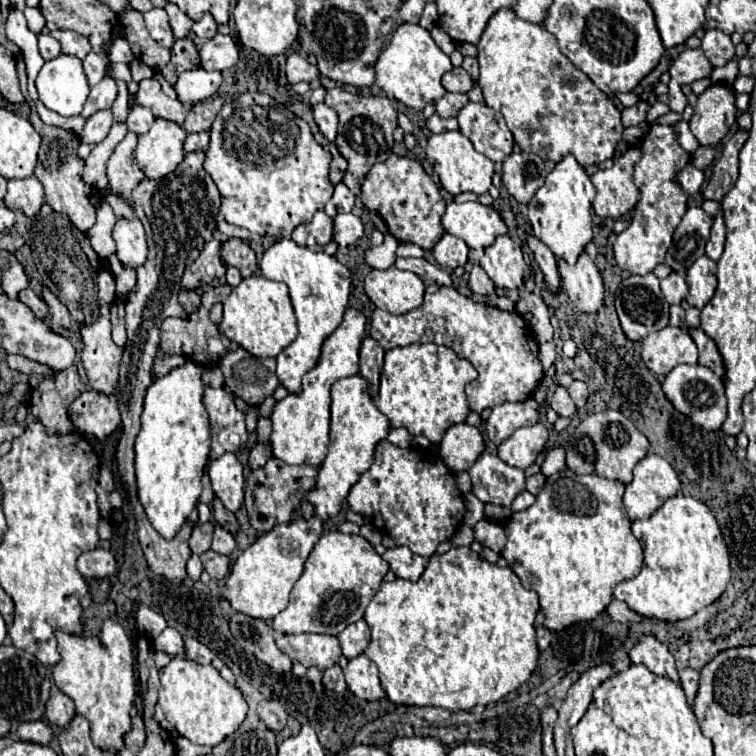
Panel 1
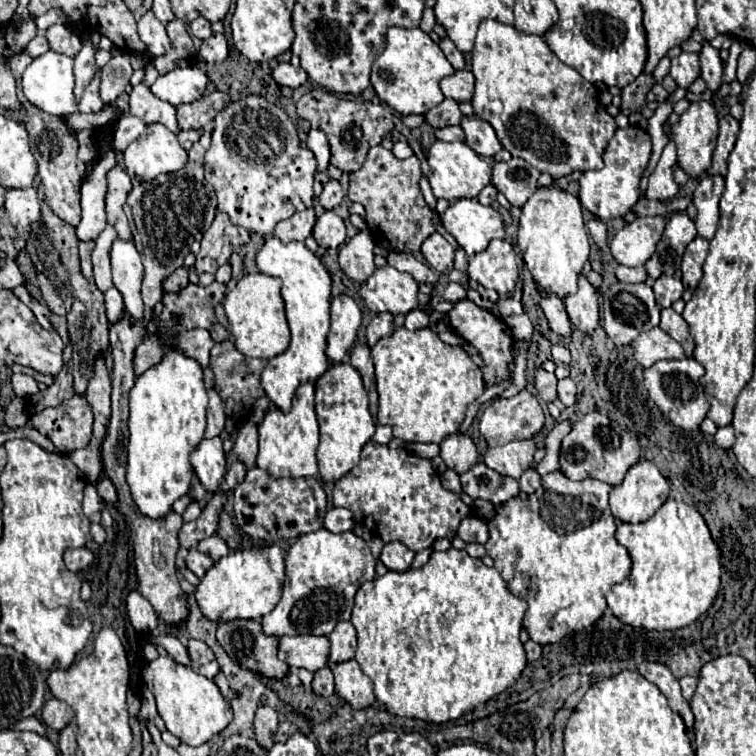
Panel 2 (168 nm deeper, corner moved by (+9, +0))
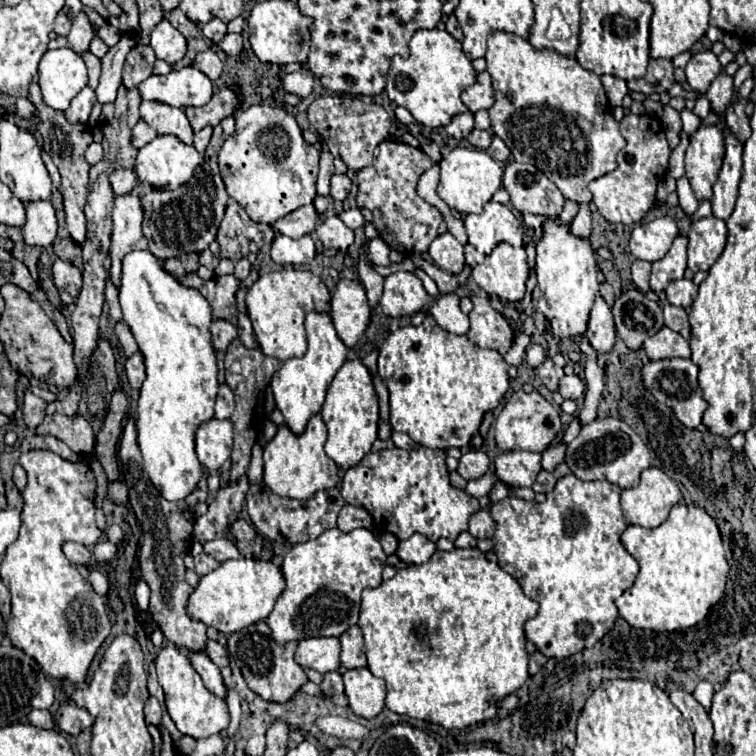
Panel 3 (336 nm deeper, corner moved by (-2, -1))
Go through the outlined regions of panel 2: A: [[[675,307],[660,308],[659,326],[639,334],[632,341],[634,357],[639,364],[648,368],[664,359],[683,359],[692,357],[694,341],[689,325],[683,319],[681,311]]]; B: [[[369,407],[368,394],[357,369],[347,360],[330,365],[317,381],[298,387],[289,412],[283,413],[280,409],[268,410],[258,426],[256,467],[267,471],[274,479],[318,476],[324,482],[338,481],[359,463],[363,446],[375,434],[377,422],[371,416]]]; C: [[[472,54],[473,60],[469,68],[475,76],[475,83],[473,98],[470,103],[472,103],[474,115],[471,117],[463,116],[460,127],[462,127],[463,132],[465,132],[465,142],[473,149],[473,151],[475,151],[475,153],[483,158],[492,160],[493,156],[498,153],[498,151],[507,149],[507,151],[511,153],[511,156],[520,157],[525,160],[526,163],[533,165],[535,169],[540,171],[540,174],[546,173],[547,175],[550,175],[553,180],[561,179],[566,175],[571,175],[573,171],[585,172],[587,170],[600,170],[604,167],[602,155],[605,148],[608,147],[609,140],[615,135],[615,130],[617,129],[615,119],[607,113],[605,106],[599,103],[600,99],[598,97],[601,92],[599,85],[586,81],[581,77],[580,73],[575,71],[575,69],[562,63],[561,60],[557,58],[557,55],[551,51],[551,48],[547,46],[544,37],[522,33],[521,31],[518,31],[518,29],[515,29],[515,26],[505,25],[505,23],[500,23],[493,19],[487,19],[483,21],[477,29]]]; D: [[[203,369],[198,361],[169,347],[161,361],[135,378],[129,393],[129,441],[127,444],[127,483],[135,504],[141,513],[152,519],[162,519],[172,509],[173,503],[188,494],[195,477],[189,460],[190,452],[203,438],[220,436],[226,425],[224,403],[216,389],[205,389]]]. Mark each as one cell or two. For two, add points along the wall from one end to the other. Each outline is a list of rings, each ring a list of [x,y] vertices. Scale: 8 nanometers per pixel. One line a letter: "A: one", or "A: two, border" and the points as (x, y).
A: two, border (658, 326), (678, 342), (686, 355)
B: two, border (314, 383), (313, 402), (319, 429), (319, 441), (315, 452), (318, 475)
C: two, border (474, 115), (476, 114), (482, 118), (493, 129), (502, 148)
D: two, border (208, 390), (205, 414), (204, 437)

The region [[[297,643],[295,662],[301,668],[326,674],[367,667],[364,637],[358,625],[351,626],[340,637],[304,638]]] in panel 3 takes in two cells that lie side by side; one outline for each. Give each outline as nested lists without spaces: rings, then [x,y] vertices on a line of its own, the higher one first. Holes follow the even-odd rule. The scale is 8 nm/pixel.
[[[358,625],[351,626],[339,637],[341,642],[340,663],[342,669],[367,667],[365,642]]]
[[[313,637],[297,641],[295,662],[304,669],[314,669],[320,674],[342,670],[339,637]]]

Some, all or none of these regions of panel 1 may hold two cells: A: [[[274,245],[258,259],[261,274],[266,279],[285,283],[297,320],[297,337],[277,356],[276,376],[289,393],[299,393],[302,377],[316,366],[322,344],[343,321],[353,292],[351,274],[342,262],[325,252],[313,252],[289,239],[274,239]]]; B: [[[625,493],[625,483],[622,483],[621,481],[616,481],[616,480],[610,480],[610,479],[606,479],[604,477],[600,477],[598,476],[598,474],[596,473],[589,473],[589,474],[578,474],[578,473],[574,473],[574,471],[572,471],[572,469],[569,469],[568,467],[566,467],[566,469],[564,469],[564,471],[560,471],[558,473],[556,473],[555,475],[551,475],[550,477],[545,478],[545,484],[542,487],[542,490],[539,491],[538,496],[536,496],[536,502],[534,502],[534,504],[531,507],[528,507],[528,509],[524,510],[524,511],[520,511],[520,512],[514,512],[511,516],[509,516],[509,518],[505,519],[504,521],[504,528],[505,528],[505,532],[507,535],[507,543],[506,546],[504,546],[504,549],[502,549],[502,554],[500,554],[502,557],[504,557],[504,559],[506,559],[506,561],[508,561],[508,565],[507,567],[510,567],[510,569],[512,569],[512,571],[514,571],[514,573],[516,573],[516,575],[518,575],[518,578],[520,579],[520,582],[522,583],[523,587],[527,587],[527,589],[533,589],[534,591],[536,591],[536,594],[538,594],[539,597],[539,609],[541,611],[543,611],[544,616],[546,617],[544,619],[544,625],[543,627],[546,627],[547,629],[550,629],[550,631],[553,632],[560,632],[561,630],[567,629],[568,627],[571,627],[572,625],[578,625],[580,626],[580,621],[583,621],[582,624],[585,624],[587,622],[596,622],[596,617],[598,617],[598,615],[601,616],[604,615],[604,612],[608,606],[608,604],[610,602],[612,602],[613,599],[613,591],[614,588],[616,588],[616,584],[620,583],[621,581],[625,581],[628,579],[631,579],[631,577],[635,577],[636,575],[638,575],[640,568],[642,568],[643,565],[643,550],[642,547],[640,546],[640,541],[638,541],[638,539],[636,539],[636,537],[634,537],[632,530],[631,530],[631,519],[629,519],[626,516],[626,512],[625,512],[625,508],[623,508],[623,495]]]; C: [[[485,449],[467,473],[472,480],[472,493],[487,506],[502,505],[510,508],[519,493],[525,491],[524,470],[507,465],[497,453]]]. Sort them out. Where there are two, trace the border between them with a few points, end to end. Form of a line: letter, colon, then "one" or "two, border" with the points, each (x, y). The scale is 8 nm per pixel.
A: one
B: one
C: one

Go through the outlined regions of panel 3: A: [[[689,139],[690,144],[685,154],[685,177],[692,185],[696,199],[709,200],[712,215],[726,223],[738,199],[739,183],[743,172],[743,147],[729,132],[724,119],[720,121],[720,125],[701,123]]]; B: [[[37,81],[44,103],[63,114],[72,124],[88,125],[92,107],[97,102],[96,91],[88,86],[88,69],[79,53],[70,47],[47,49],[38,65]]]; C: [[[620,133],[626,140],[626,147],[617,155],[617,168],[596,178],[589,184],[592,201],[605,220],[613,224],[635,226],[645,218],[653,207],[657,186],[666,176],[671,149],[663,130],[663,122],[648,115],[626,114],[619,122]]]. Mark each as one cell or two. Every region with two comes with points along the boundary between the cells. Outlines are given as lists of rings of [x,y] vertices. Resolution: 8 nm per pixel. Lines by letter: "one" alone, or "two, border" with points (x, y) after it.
A: two, border (720, 125), (723, 131), (724, 155), (716, 180), (711, 187), (709, 199)
B: two, border (87, 86), (69, 103), (65, 111)
C: one

